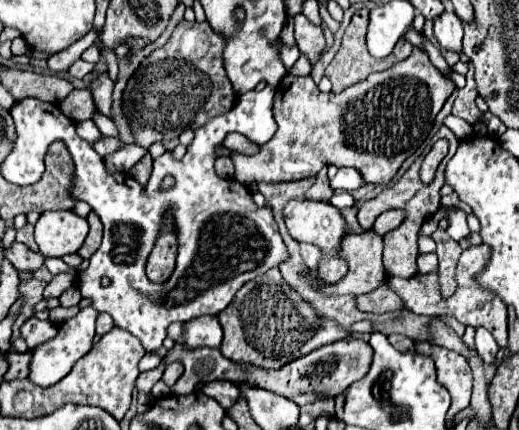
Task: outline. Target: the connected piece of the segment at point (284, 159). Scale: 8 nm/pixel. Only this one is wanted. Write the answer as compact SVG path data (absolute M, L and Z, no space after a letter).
M413 47L413 53L405 59L405 61L401 61L401 63L397 63L397 65L393 65L393 67L389 67L389 69L385 69L385 71L377 71L377 73L373 73L373 75L369 75L367 79L363 79L361 83L355 83L353 87L349 87L349 89L345 89L343 93L321 93L319 91L319 87L315 85L315 81L311 79L311 75L309 77L295 77L295 75L291 75L291 73L287 73L283 79L281 79L281 87L277 85L277 93L275 93L275 105L273 105L273 115L275 115L275 121L277 121L277 125L279 125L279 129L275 131L275 135L271 137L271 141L269 143L265 143L263 147L261 147L261 153L255 153L255 155L243 155L243 153L233 153L233 165L235 165L235 179L239 181L239 183L243 183L243 185L249 185L249 183L253 183L253 181L267 181L267 183L283 183L283 181L297 181L297 179L301 179L299 175L303 175L303 177L311 177L311 175L317 175L319 173L319 169L323 167L323 165L337 165L337 167L343 167L343 165L349 165L349 167L357 167L359 171L361 171L361 175L365 177L365 181L367 183L377 183L377 185L387 185L387 183L391 183L391 179L395 177L395 173L399 171L399 167L401 167L401 163L411 155L411 153L415 153L415 149L425 141L425 137L429 135L429 131L431 131L431 127L433 127L433 121L435 121L435 117L437 117L437 113L441 111L441 107L443 107L443 103L447 101L447 97L453 93L453 89L455 89L455 83L449 79L449 77L445 77L431 61L429 61L429 57L427 57L427 53L423 51L423 49L419 49L419 47Z

